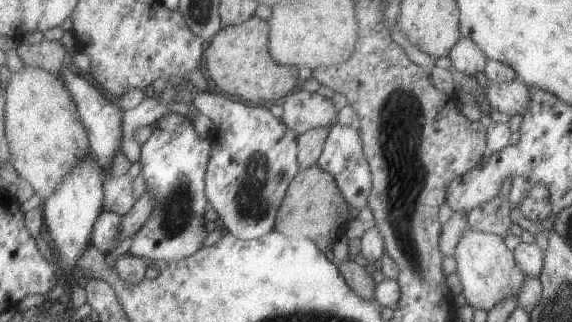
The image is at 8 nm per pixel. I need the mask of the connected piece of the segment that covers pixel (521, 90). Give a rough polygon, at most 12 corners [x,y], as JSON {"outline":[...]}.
{"outline":[[520,79],[486,84],[494,111],[518,120],[528,108],[528,85]]}

